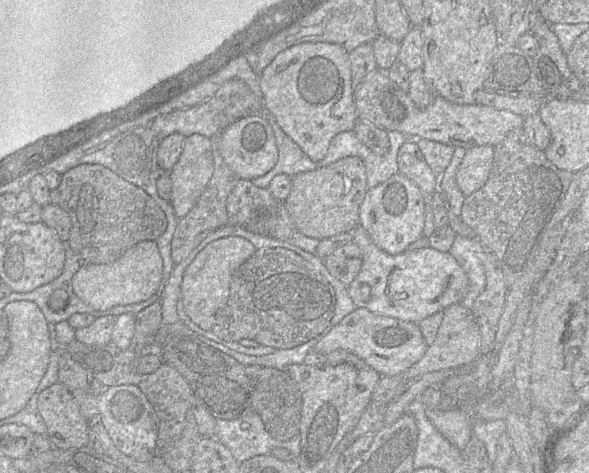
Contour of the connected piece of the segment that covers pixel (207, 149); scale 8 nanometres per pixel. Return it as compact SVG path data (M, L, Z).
M200 134L186 137L180 158L170 171L170 203L178 219L185 217L194 207L213 172L212 140Z

